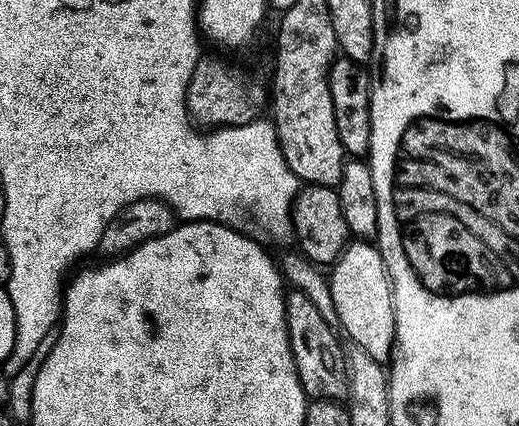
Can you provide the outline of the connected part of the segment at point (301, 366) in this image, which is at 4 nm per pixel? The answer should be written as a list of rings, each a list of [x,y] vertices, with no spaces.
[[[297,290],[286,292],[286,325],[300,386],[307,397],[310,400],[341,401],[346,395],[346,353],[344,344],[334,334],[335,325],[320,318],[320,310],[312,306],[308,294]]]

